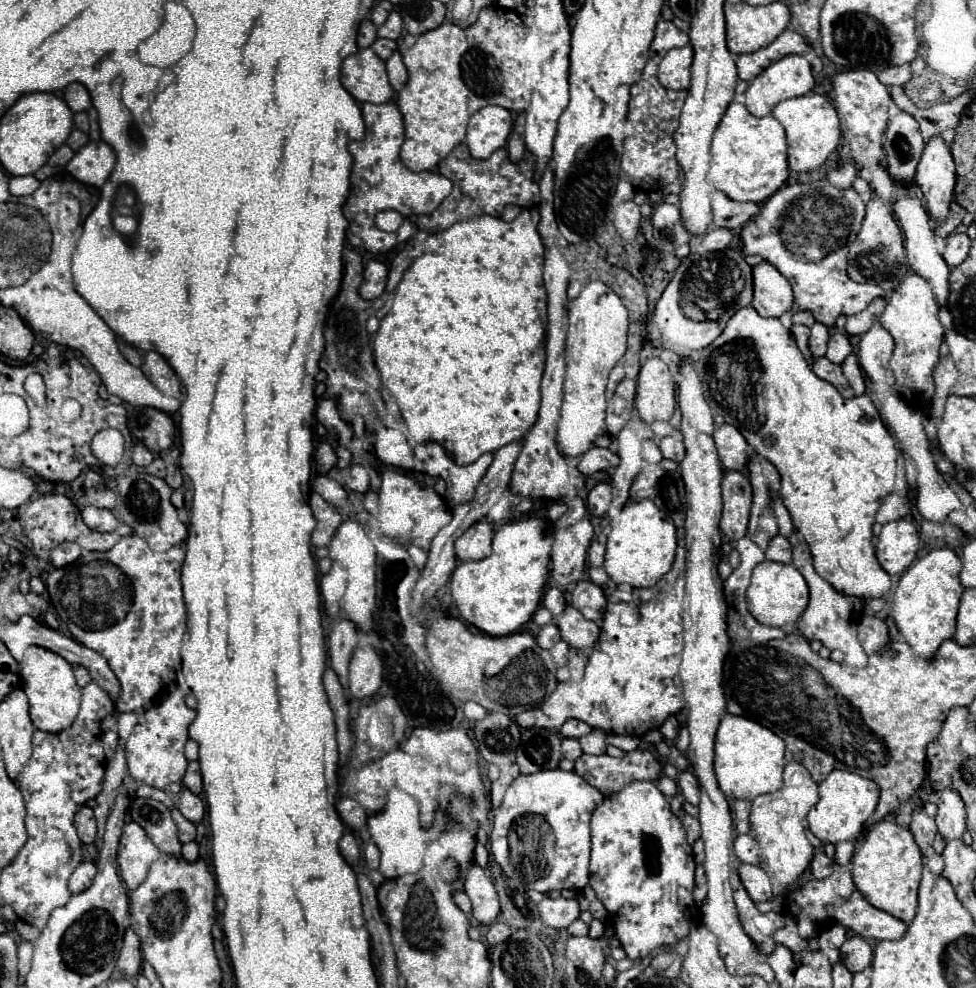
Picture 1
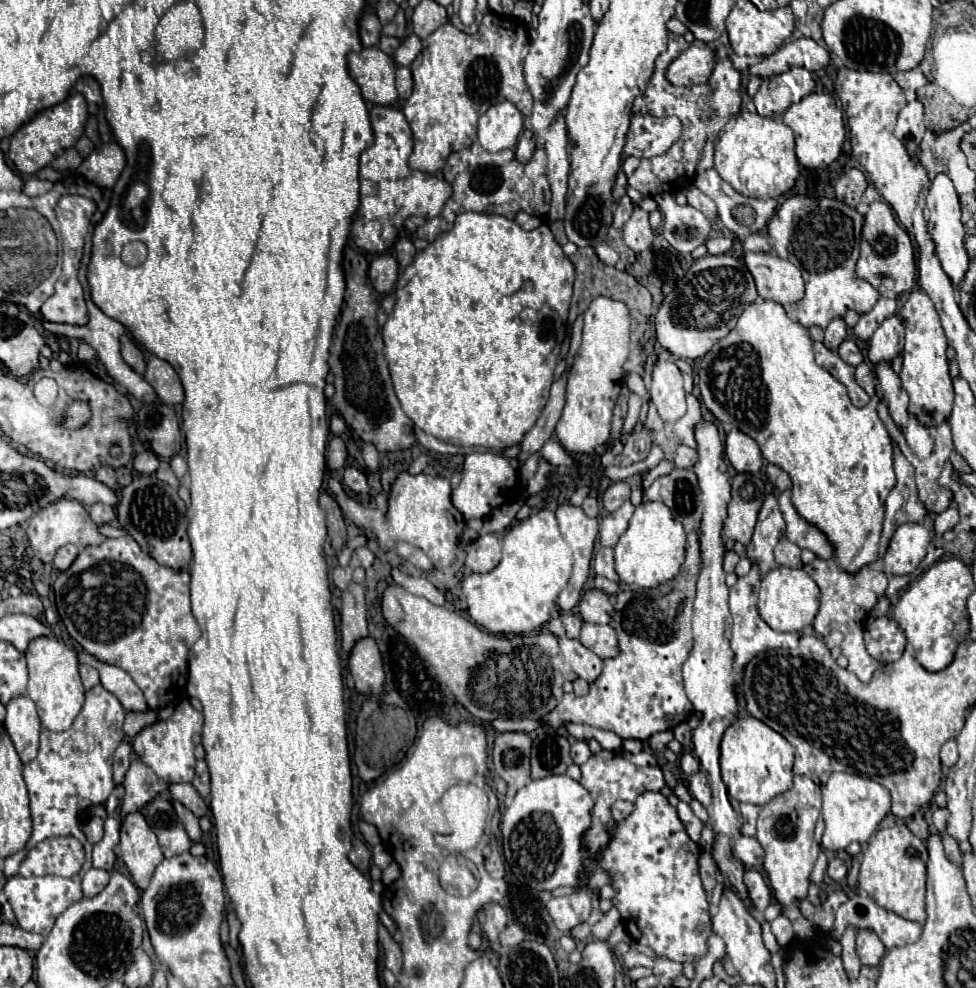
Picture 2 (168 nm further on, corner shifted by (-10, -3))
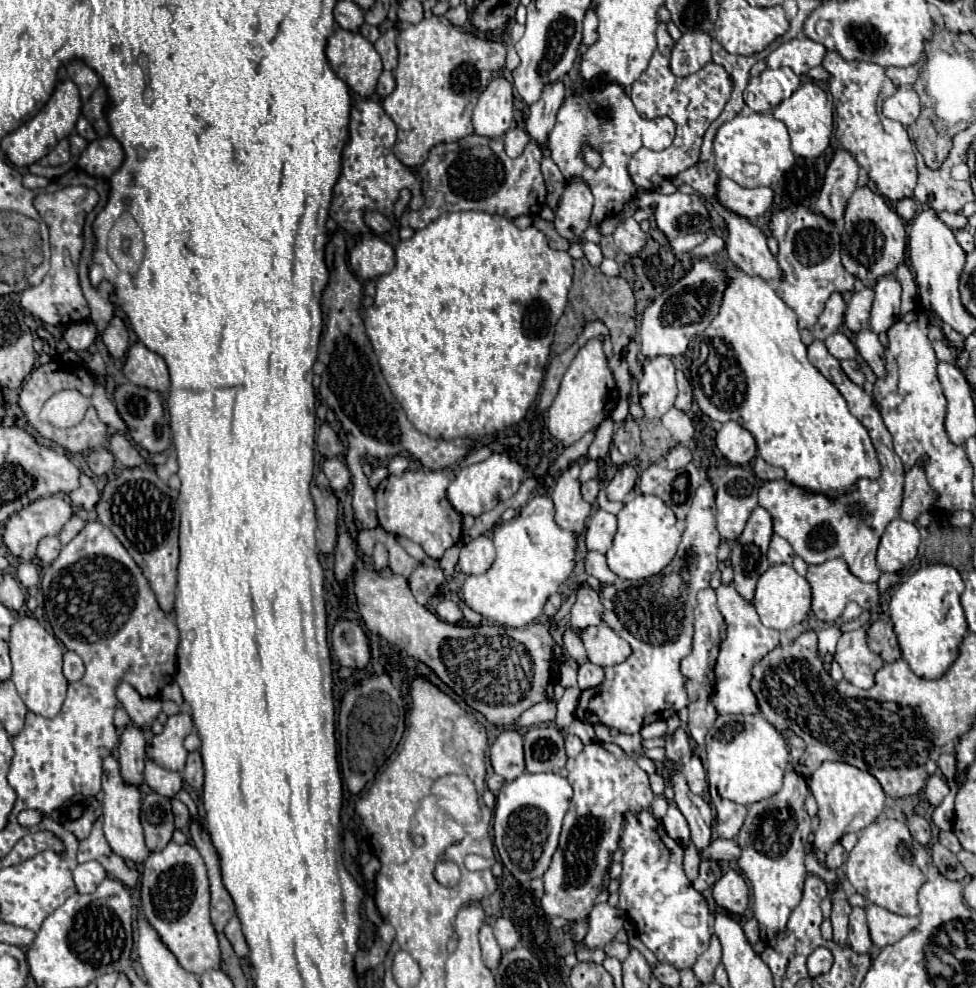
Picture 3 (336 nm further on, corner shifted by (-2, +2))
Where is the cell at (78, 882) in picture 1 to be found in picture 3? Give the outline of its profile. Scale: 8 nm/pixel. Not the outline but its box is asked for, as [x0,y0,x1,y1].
[73,861,107,893]

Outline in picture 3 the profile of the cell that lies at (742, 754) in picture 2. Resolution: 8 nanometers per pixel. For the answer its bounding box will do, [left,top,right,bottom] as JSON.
[705,713,789,805]

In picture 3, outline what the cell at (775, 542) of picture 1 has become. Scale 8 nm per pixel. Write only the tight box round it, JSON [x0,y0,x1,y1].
[767,535,795,565]

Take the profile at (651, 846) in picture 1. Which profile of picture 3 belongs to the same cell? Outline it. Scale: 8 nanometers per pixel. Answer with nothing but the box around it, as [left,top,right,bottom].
[619,809,711,969]

